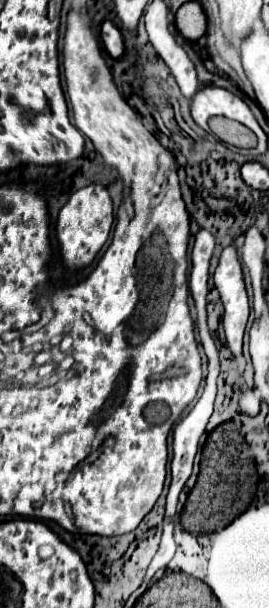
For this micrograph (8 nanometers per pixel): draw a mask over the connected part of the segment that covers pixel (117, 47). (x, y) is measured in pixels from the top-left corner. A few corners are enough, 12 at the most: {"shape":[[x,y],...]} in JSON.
{"shape":[[104,21],[100,37],[114,59],[124,55],[124,37],[112,21]]}

